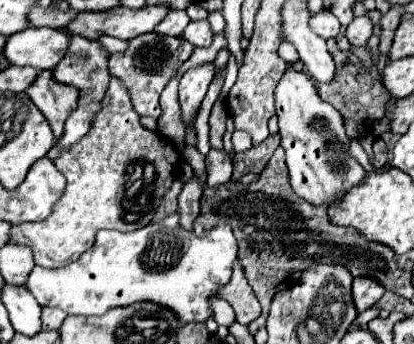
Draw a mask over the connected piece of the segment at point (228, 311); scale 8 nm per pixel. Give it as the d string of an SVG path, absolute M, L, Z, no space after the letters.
M212 297L210 301L212 301L210 305L212 305L212 311L214 311L216 323L228 327L234 321L234 309L224 299L220 299L220 297Z

